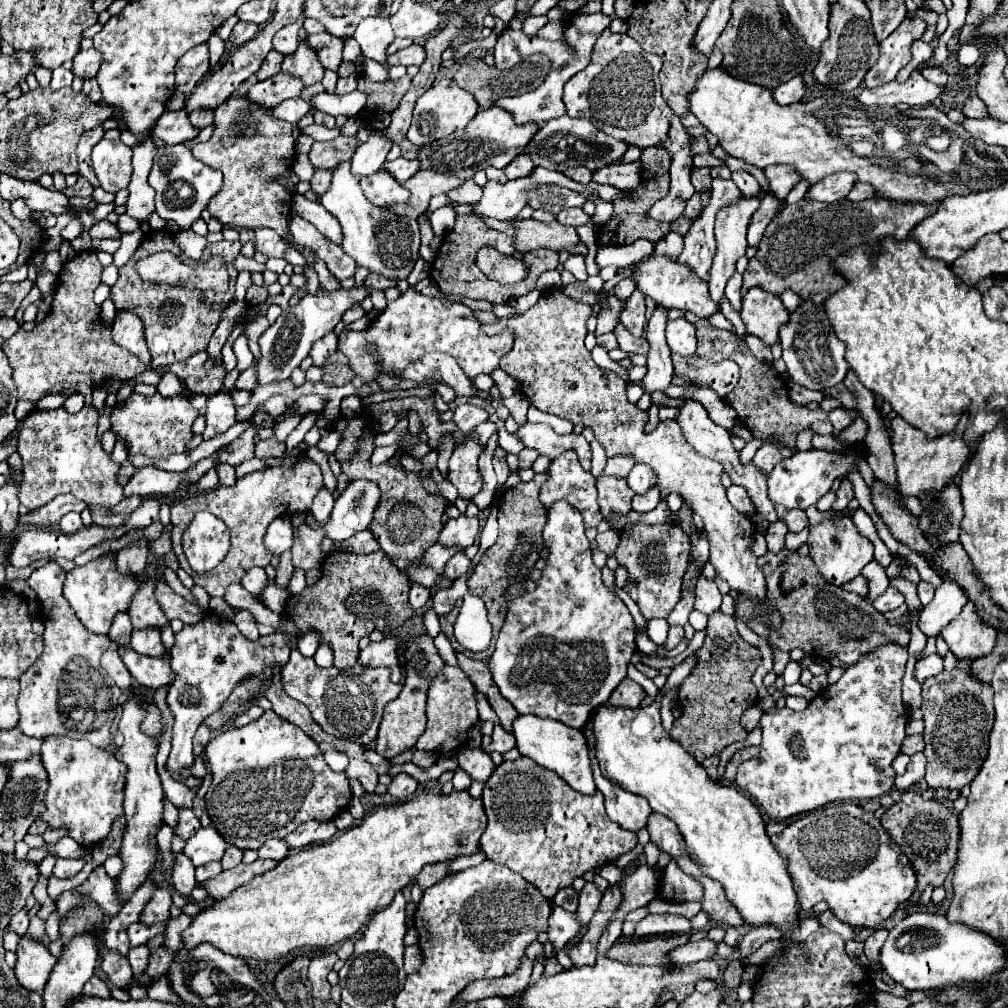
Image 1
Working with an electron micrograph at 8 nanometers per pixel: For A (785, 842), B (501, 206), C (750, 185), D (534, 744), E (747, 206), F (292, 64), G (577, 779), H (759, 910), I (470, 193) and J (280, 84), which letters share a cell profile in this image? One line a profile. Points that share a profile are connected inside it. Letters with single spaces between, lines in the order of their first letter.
A
B
C
D G
E
F
H
I
J

